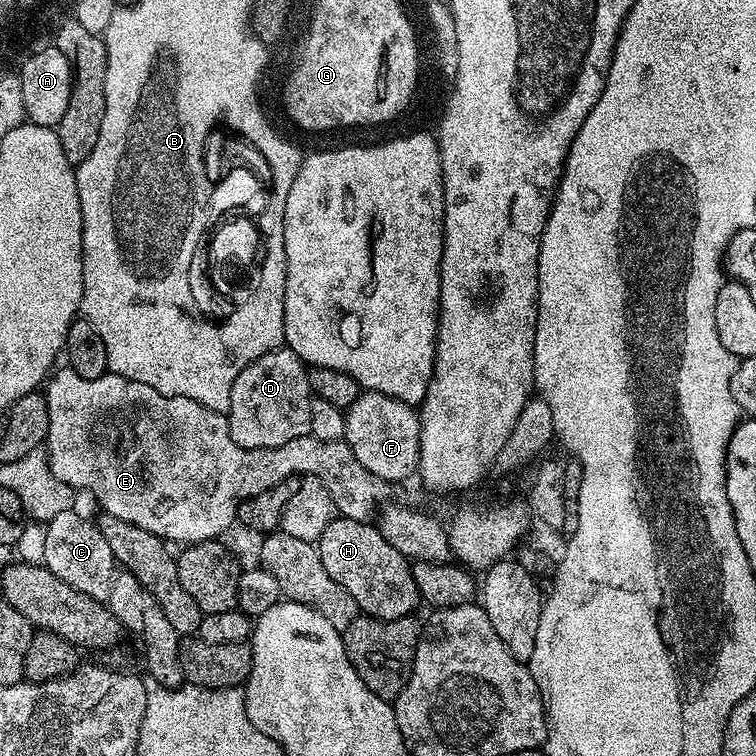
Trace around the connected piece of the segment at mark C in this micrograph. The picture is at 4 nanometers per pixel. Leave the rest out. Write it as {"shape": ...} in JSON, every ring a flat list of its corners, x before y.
{"shape":[[76,510,63,512,47,521,44,529,46,554,43,565,50,570,50,574,54,574,54,578,62,578,66,586,104,602,110,594,110,586,118,571,118,565,106,538,102,538,102,530,98,530,98,526,91,519,87,520,78,513]]}

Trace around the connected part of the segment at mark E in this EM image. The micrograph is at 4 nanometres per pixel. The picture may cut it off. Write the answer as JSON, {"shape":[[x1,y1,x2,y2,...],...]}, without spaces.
{"shape":[[64,366,61,368,60,373,57,371,47,381,46,391,44,392,46,406,50,410,46,455,54,478,58,478,58,482,70,486,73,490,79,490,81,493,83,493,82,491,89,492,101,504,99,507,103,511,114,514,114,518,122,518,122,522,130,522,142,530,150,530,150,534,159,536,165,542,171,542,176,546,187,546,197,544,203,540,215,540,223,537,225,535,223,532,231,524,235,525,237,523,236,511,240,508,242,501,249,500,266,490,270,490,270,486,278,486,283,480,289,480,291,476,321,480,330,490,330,498,334,498,337,513,351,520,371,521,378,505,385,499,385,497,383,498,384,488,386,488,385,481,379,480,374,474,370,474,370,470,366,470,366,466,362,466,362,462,358,462,358,458,354,458,354,450,350,450,350,446,344,439,323,440,309,434,302,438,294,438,294,442,286,442,286,446,278,446,277,448,243,448,238,446,238,442,234,442,234,438,230,438,227,415,210,410,190,398,167,396,142,382,134,382,130,378,105,374,91,380,90,378,82,378,70,367]]}

